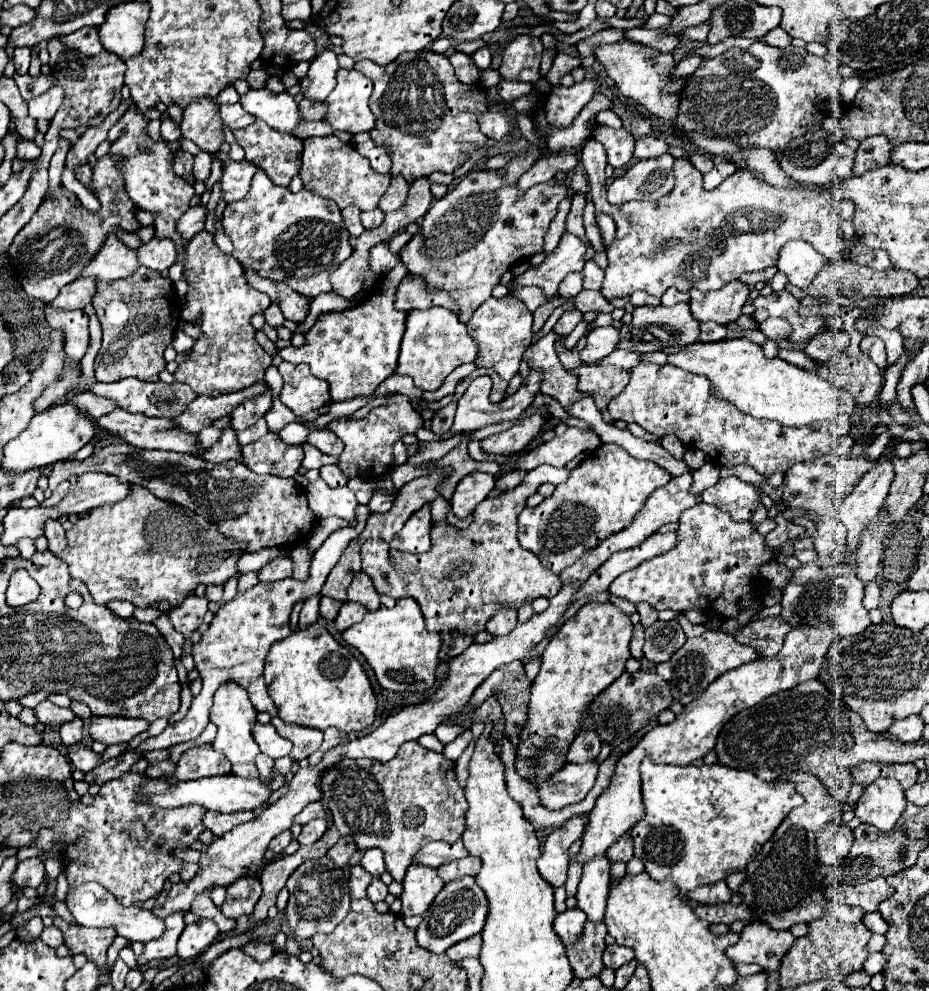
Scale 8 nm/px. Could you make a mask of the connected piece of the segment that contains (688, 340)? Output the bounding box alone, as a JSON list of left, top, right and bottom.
[617,304,699,354]

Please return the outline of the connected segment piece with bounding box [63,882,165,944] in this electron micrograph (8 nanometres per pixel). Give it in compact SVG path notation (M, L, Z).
M89 882L89 884L81 884L77 888L69 888L63 902L67 904L67 908L73 914L77 924L87 926L87 928L113 928L119 936L139 934L139 936L123 936L131 942L143 942L145 944L153 938L159 938L165 932L165 922L159 920L151 910L141 910L141 908L135 908L135 906L131 906L131 908L121 906L115 900L115 896L97 882Z

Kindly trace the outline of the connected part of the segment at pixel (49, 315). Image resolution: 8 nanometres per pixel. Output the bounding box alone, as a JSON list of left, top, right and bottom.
[43,306,89,360]

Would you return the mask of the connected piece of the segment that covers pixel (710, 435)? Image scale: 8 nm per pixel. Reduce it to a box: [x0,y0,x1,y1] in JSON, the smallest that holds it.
[609,364,831,474]

